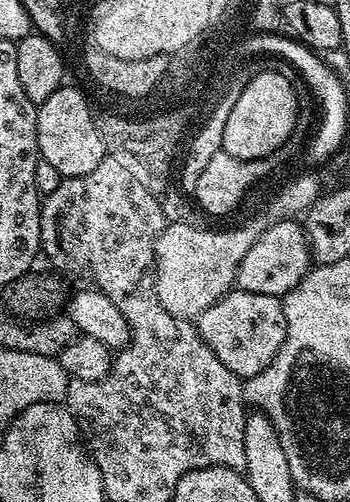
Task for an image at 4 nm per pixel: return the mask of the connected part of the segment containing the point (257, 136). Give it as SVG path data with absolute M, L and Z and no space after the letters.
M276 74L273 81L283 90L271 90L268 94L245 92L237 96L237 104L233 104L233 112L229 112L229 120L225 120L222 149L229 152L229 156L237 156L241 160L268 158L274 150L285 144L293 132L298 118L298 98L287 76Z

